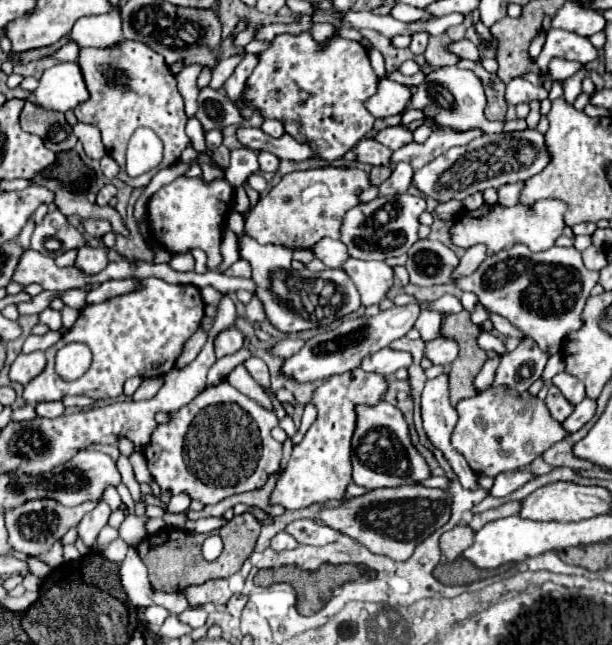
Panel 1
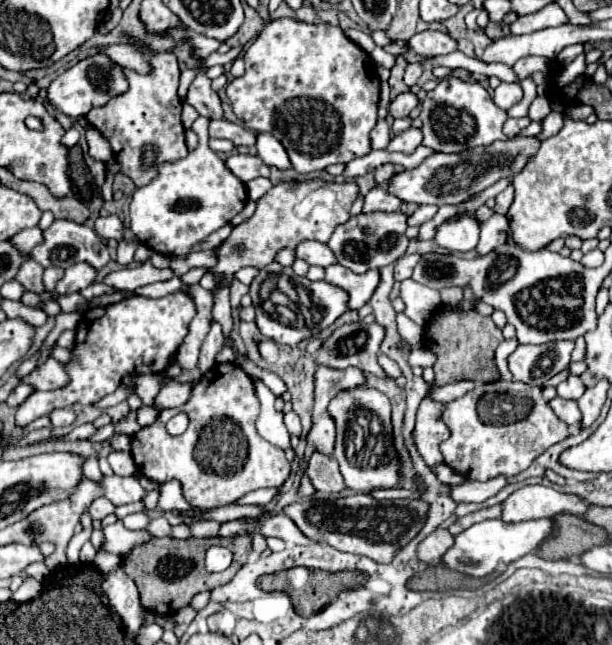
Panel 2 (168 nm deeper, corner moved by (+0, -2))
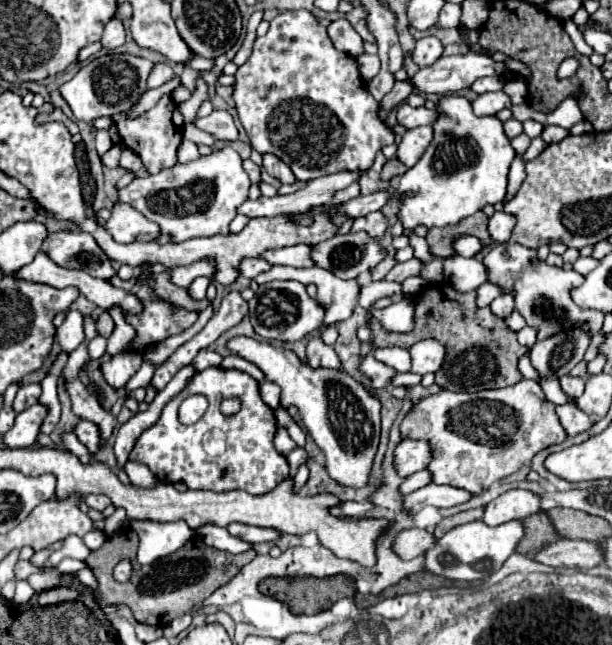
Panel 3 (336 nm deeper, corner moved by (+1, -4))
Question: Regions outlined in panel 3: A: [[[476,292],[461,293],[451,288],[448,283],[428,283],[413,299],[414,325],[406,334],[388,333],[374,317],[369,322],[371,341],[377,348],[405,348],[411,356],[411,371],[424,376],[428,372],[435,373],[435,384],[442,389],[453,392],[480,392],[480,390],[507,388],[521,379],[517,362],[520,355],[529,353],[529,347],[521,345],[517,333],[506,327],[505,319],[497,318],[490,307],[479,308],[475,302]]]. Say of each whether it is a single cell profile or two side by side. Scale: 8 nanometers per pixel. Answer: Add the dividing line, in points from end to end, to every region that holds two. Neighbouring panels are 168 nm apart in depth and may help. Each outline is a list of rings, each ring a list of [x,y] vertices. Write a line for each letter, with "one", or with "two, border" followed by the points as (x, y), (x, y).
A: two, border (409, 349), (421, 339), (435, 339), (444, 349), (444, 356), (441, 366), (434, 372)

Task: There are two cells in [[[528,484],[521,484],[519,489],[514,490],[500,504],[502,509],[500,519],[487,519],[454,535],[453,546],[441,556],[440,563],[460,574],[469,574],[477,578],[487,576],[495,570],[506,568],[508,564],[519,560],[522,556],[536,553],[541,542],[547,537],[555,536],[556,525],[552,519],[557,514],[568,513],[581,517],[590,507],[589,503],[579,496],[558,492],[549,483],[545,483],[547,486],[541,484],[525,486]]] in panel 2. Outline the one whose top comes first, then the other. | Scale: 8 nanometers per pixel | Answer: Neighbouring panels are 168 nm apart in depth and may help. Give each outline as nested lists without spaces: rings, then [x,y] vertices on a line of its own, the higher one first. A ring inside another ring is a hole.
[[[529,483],[521,484],[519,489],[514,490],[509,494],[509,497],[505,498],[500,504],[502,509],[500,519],[503,520],[503,522],[517,523],[526,520],[553,519],[557,514],[562,513],[574,514],[574,516],[581,517],[590,507],[589,503],[579,498],[579,496],[558,492],[556,488],[549,483],[545,483],[547,486],[541,486],[541,484],[537,484],[537,486],[525,486],[528,484]]]
[[[487,519],[454,535],[453,546],[450,546],[441,556],[440,563],[460,574],[481,578],[495,570],[506,568],[508,564],[519,560],[522,556],[536,553],[541,542],[544,542],[547,537],[555,536],[555,533],[556,525],[552,519],[526,520],[517,523],[507,523],[501,519]]]

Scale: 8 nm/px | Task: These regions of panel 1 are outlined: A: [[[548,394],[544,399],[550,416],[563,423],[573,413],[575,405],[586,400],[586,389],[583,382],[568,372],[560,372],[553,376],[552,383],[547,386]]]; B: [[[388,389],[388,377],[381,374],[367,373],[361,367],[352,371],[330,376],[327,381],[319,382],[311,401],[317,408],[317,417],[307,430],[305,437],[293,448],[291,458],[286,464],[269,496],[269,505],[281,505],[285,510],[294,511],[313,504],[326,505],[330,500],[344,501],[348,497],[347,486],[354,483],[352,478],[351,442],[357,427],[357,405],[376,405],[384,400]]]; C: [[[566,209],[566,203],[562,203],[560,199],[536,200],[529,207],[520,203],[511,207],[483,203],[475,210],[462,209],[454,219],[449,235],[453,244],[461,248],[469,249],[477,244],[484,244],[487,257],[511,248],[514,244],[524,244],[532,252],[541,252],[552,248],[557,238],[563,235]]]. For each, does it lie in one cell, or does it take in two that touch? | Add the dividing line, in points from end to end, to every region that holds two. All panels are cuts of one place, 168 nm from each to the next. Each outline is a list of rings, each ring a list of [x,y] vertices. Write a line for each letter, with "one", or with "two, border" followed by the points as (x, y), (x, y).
A: two, border (551, 383), (562, 395), (574, 405)
B: one
C: one

